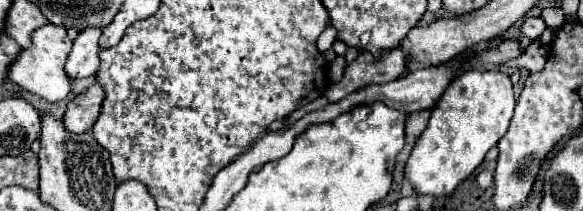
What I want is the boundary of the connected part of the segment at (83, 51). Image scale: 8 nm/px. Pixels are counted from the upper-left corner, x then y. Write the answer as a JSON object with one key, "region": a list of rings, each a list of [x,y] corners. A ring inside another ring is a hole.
{"region":[[[87,28],[79,32],[79,36],[73,40],[73,48],[65,62],[65,72],[69,78],[87,78],[97,74],[99,36],[101,36],[101,28]]]}

